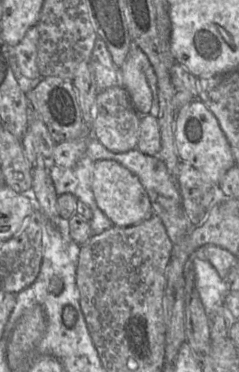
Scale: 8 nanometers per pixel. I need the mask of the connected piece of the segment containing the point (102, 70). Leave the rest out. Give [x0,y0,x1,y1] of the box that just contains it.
[89,36,121,95]

